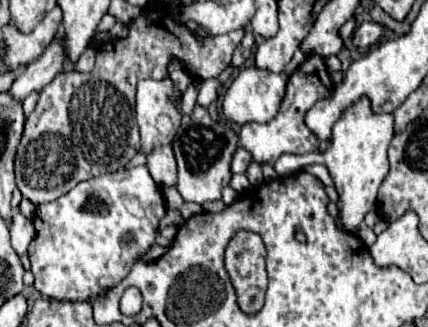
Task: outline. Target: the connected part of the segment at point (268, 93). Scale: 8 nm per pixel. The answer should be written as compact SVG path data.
M255 65L239 71L239 75L233 79L231 87L225 93L223 113L239 125L245 125L245 123L251 123L251 121L257 121L257 123L271 121L275 117L275 113L279 111L279 103L283 101L287 79L289 79L289 75L283 73L283 71L271 73L271 71L259 69Z

